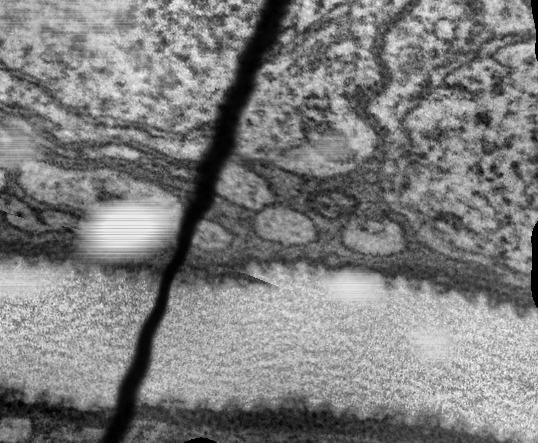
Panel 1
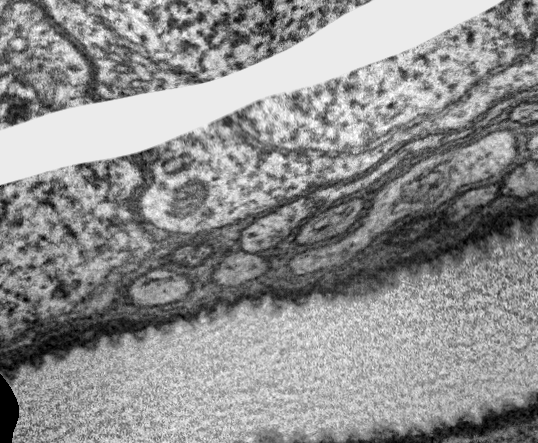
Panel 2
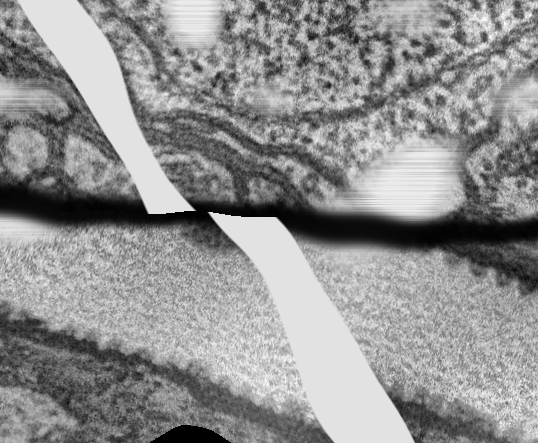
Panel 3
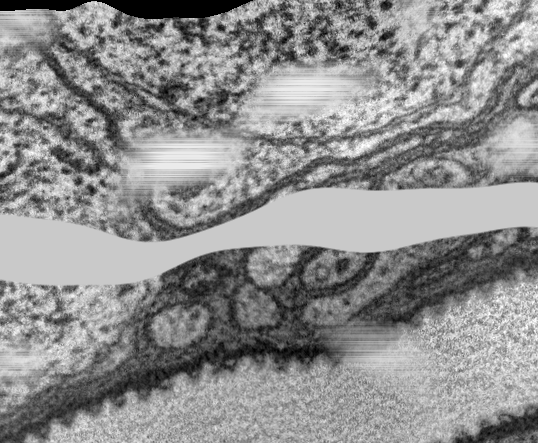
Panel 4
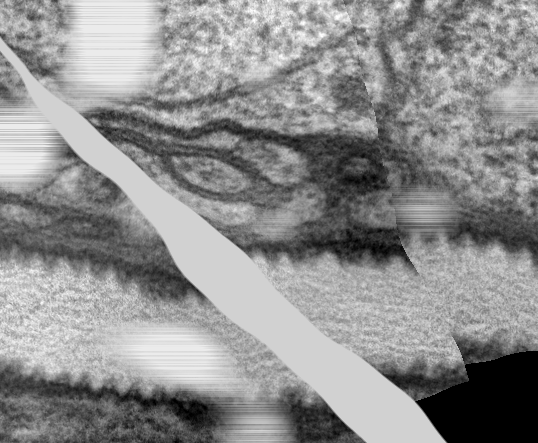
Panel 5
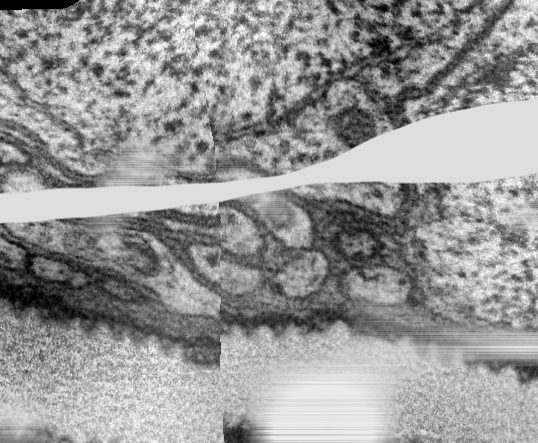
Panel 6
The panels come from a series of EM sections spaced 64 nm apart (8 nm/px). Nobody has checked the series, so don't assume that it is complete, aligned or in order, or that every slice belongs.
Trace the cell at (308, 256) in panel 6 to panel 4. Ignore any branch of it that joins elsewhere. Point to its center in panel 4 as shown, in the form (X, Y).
(249, 307)

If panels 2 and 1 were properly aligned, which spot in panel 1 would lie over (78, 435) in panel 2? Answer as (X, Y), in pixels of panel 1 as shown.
(483, 388)

